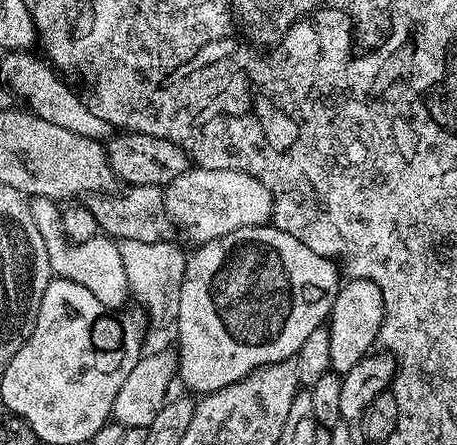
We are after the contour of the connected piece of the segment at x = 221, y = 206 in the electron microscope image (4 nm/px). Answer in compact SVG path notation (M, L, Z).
M188 169L184 177L205 177L205 201L203 205L193 203L193 213L172 213L171 221L176 228L184 227L192 244L208 243L222 235L233 233L242 227L261 227L273 215L271 190L253 176L240 171L208 171Z

